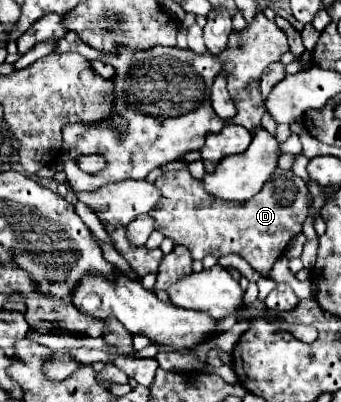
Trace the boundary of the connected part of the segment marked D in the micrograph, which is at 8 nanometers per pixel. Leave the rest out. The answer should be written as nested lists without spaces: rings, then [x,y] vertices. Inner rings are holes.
[[[174,170],[166,172],[156,180],[156,186],[162,192],[162,198],[150,210],[150,216],[156,220],[156,228],[174,242],[186,246],[192,252],[194,260],[202,260],[206,254],[212,254],[216,258],[226,254],[240,254],[260,276],[268,276],[272,270],[272,264],[286,252],[288,244],[302,232],[302,224],[308,216],[308,188],[306,182],[296,176],[290,170],[276,170],[264,188],[250,198],[248,202],[228,202],[228,200],[214,200],[206,188],[202,188],[202,180],[196,180],[190,176],[188,170]]]

